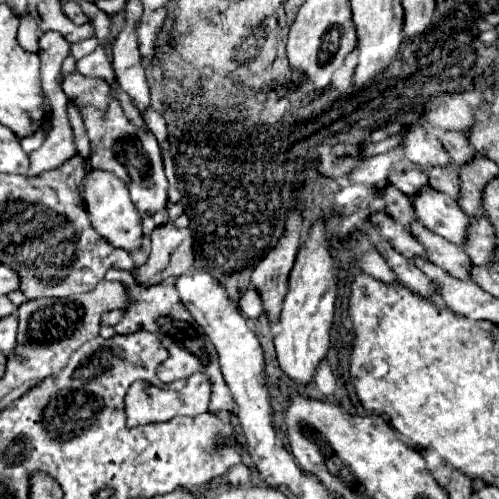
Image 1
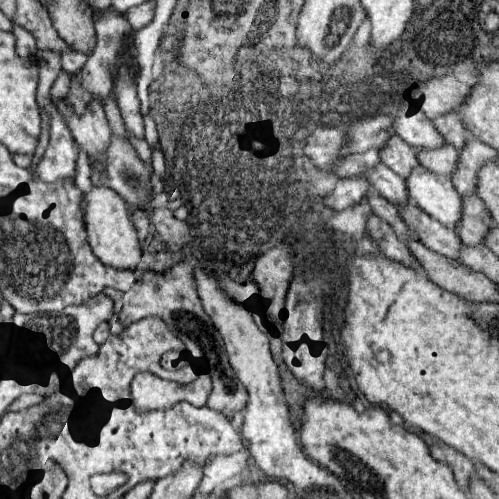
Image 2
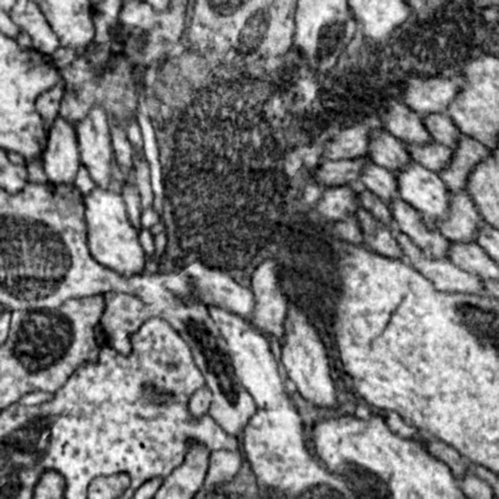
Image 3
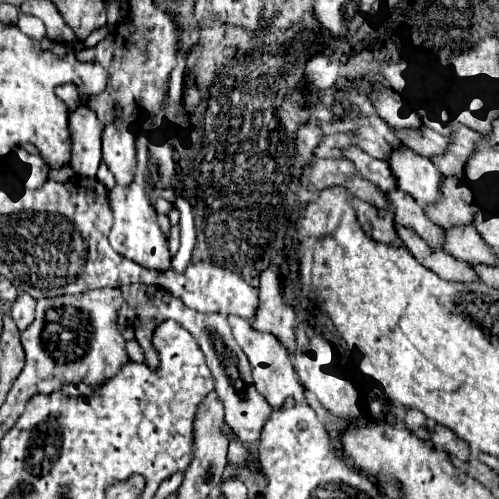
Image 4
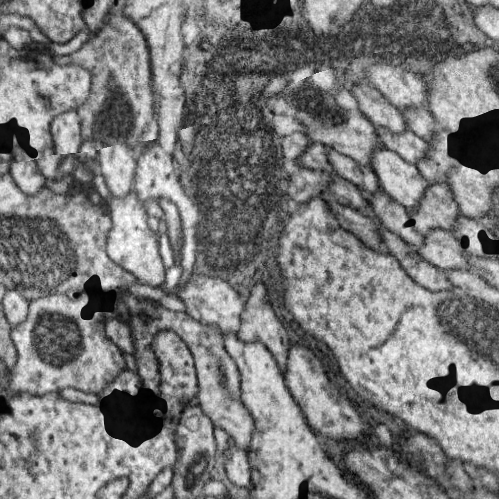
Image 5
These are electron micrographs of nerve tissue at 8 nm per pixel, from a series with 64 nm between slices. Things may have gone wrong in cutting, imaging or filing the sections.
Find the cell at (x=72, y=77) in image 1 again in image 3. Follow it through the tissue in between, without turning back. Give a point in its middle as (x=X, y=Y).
(x=94, y=142)

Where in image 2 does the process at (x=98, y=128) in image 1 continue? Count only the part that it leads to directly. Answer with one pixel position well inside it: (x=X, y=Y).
(x=124, y=172)

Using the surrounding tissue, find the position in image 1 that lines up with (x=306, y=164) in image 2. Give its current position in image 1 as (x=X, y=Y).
(x=301, y=176)

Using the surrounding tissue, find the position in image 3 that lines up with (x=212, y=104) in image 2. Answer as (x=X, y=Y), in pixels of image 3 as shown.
(x=210, y=100)

